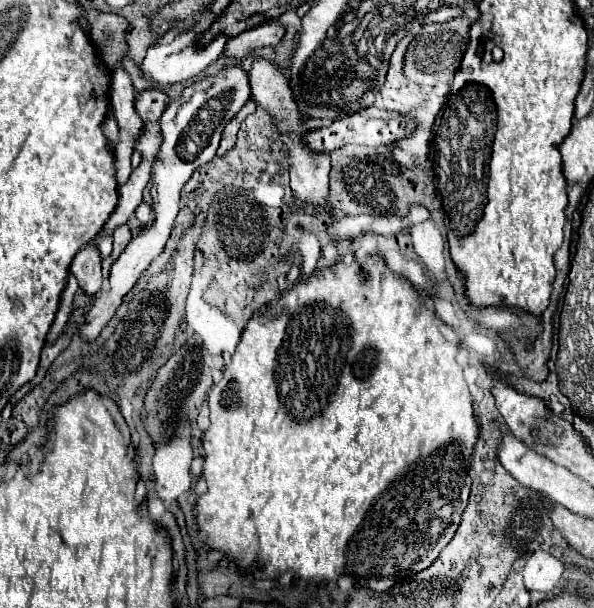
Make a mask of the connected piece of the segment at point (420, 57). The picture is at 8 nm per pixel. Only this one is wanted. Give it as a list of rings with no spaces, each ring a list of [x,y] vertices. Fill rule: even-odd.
[[[458,16],[458,18],[452,18],[448,22],[442,22],[442,24],[426,24],[422,26],[420,34],[414,36],[414,40],[410,42],[406,54],[404,54],[404,76],[406,80],[414,82],[414,84],[438,84],[438,82],[444,82],[444,84],[450,84],[460,62],[462,62],[462,56],[466,52],[466,46],[468,46],[468,30],[470,30],[470,20],[466,16]]]

